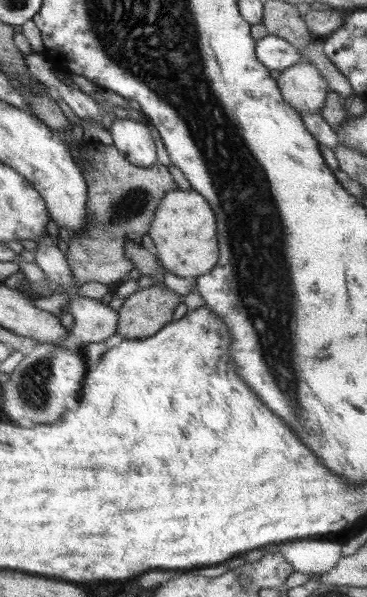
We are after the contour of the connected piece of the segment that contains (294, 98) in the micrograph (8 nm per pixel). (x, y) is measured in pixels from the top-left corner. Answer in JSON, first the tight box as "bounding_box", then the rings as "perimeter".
{"bounding_box":[276,60,331,114],"perimeter":[[[305,60],[286,68],[276,81],[282,97],[300,114],[321,114],[327,93],[331,91],[319,69]]]}

